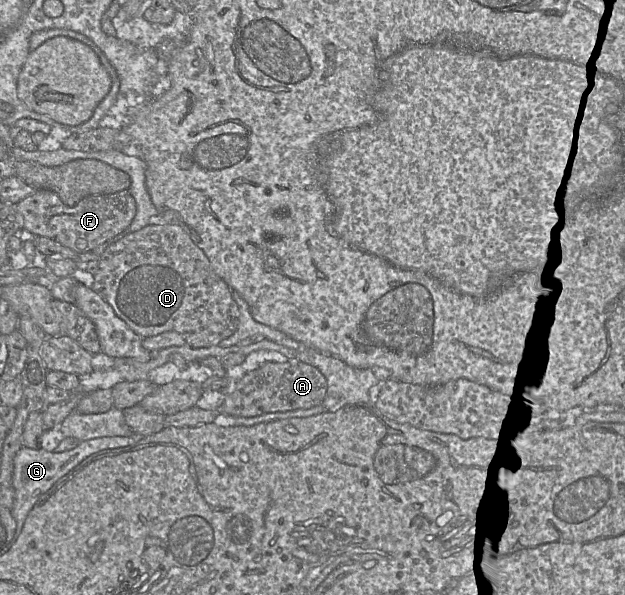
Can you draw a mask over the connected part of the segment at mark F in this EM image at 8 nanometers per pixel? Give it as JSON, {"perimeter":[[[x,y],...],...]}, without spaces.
{"perimeter":[[[36,190],[16,204],[23,218],[23,229],[35,236],[48,237],[77,254],[97,246],[123,232],[136,215],[136,202],[128,190],[109,195],[90,195],[75,206],[65,205],[51,190]]]}

